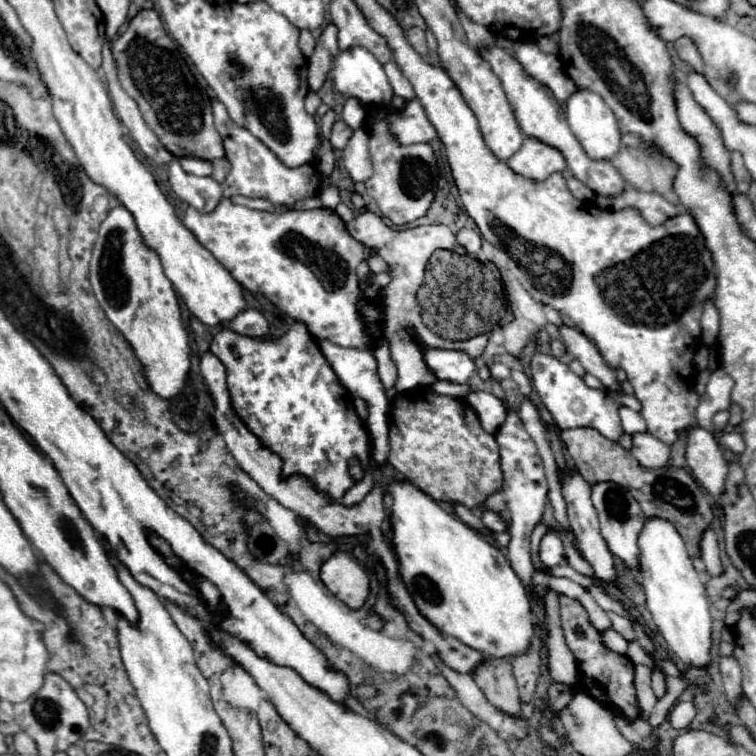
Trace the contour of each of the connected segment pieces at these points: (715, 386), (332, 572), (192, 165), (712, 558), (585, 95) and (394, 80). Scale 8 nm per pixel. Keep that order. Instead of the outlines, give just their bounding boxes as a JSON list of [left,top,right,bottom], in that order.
[[696,369,734,433],[320,553,368,609],[180,157,212,175],[700,529,723,576],[566,91,622,161],[384,61,416,99]]

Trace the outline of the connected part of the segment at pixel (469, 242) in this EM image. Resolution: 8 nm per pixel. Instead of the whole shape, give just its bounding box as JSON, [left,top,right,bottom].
[456,227,482,253]

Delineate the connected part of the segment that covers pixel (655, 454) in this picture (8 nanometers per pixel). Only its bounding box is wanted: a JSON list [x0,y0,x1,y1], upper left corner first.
[632,433,670,467]

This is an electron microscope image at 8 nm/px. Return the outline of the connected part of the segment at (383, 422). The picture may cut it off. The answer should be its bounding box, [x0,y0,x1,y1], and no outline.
[318,341,390,463]

